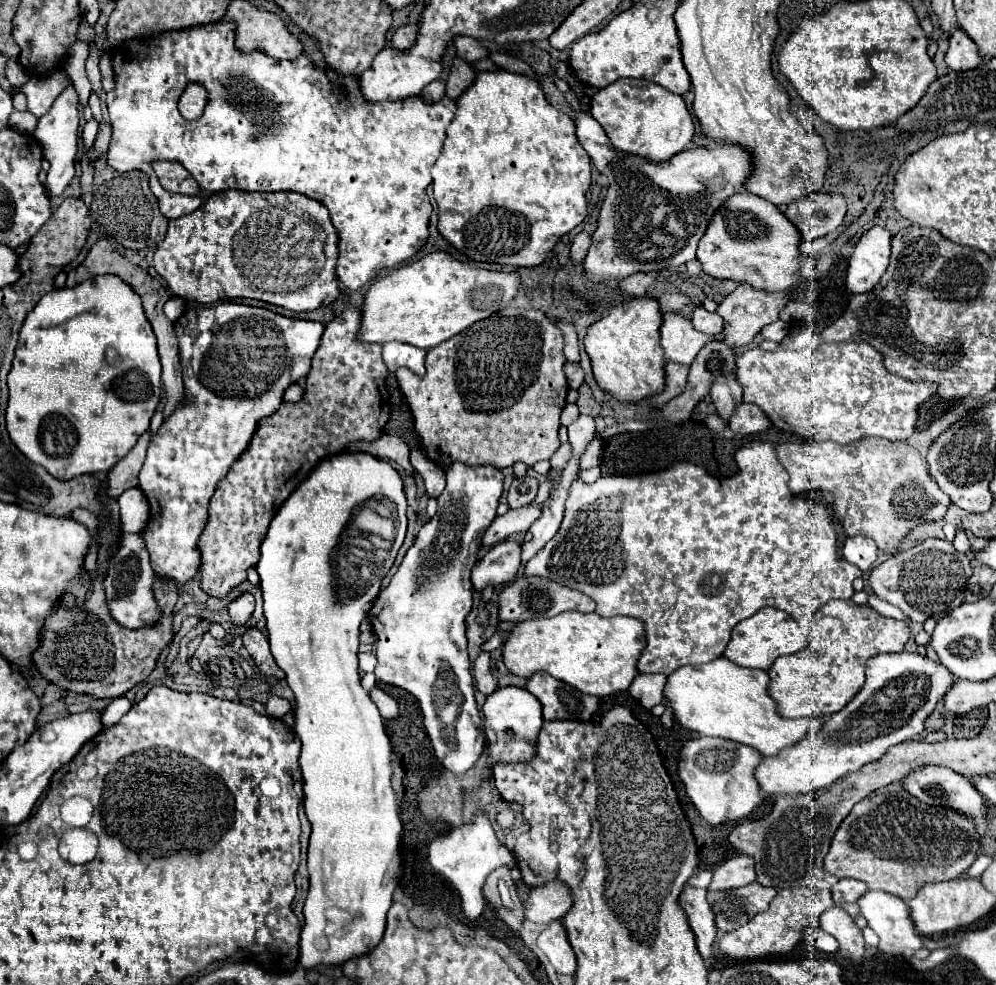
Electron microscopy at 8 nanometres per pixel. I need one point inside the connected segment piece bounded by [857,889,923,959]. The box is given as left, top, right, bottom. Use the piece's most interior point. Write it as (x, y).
(887, 915)

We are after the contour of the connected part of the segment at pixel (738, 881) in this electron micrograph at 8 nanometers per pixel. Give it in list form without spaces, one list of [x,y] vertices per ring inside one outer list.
[[[737,855],[725,863],[721,863],[713,871],[711,885],[707,887],[709,891],[719,891],[719,889],[735,889],[743,887],[755,881],[755,861],[749,855]]]

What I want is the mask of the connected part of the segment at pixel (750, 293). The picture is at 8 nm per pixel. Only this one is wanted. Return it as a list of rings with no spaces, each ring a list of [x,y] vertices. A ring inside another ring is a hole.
[[[739,285],[733,293],[729,293],[723,303],[717,307],[717,313],[723,317],[723,343],[733,351],[739,347],[747,347],[753,343],[755,335],[769,323],[779,319],[781,309],[791,301],[791,291],[785,293],[767,293],[755,289],[751,285]]]

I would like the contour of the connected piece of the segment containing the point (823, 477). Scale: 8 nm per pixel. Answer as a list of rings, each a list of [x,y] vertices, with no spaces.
[[[865,437],[857,443],[841,445],[841,443],[781,443],[777,445],[777,455],[785,471],[789,473],[789,489],[799,495],[803,491],[831,491],[837,495],[835,511],[843,521],[843,529],[847,535],[865,535],[871,537],[877,547],[889,555],[895,555],[899,551],[899,545],[907,535],[921,523],[941,521],[947,513],[947,507],[951,499],[939,489],[935,479],[931,477],[927,463],[923,463],[923,457],[917,449],[903,441],[887,441],[881,437]]]

